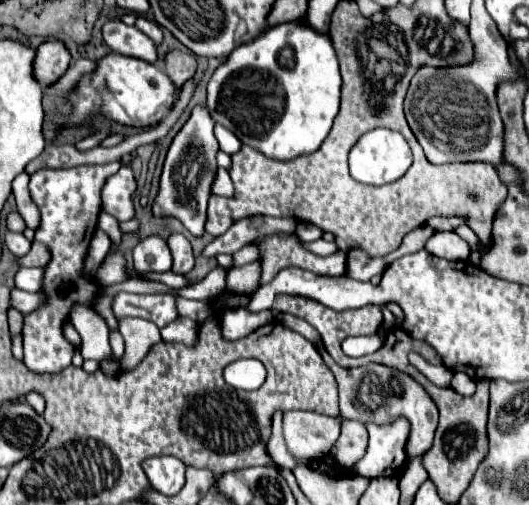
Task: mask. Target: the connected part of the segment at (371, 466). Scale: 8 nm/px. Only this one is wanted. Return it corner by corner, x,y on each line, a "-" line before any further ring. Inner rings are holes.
397,420
393,426
367,424
369,446
367,454
353,466
359,476
381,478
395,476
405,464
405,448
409,426
407,420

